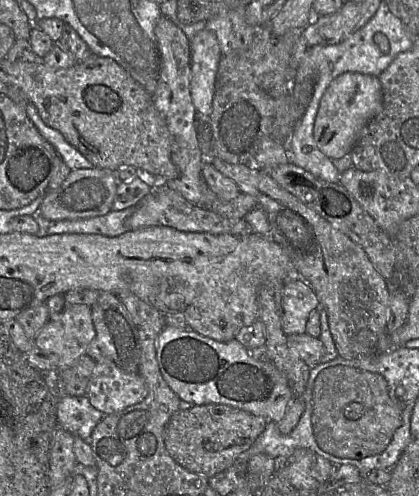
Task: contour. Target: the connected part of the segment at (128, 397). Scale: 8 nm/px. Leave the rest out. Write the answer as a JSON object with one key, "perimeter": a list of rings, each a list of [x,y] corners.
{"perimeter":[[[109,359],[98,360],[86,395],[107,416],[140,403],[147,395],[147,385],[139,373],[127,373]]]}

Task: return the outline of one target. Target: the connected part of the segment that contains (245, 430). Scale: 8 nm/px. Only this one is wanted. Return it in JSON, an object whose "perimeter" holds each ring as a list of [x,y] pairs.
{"perimeter":[[[194,405],[189,409],[179,409],[171,417],[165,428],[164,440],[169,455],[179,465],[190,472],[211,478],[231,467],[265,430],[267,423],[261,416],[227,405]]]}

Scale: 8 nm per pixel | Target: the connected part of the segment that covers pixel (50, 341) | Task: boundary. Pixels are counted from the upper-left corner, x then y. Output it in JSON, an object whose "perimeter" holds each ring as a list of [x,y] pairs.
{"perimeter":[[[83,304],[69,305],[60,313],[52,314],[34,338],[34,345],[59,358],[57,371],[60,374],[87,353],[95,334],[92,308]]]}

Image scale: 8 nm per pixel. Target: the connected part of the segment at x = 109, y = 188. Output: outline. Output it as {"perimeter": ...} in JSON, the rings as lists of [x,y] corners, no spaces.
{"perimeter":[[[98,167],[71,170],[58,189],[48,190],[43,196],[38,213],[53,221],[88,219],[106,215],[112,211],[118,183],[116,171]]]}

